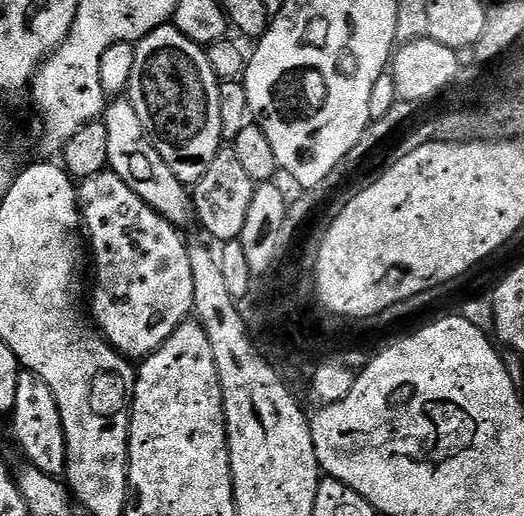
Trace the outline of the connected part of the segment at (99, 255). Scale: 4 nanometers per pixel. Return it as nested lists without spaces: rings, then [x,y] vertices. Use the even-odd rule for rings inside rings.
[[[105,171],[93,177],[83,178],[78,185],[78,196],[82,210],[82,225],[86,230],[87,240],[90,242],[90,257],[91,260],[92,257],[96,260],[96,282],[92,285],[92,301],[90,297],[91,320],[94,322],[96,328],[103,333],[106,340],[110,342],[123,357],[129,359],[143,359],[148,357],[151,353],[156,351],[158,347],[162,347],[162,343],[166,343],[166,339],[170,339],[170,335],[174,333],[182,322],[189,320],[190,314],[193,312],[194,271],[190,267],[188,245],[186,241],[180,238],[181,230],[177,228],[177,226],[170,224],[165,217],[158,215],[145,201],[138,199],[138,195],[134,195],[134,191],[130,191],[130,187],[126,187],[126,183],[122,183],[122,179],[118,179],[118,175],[114,175],[111,171]]]

